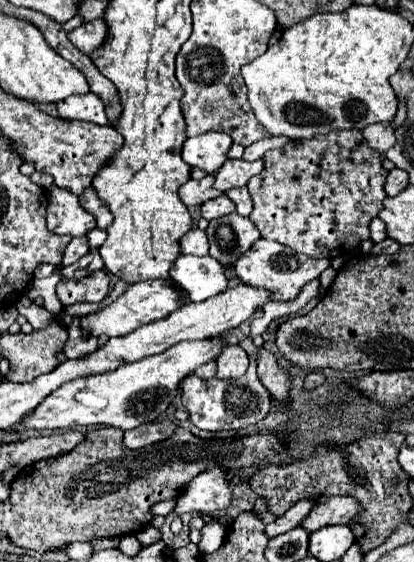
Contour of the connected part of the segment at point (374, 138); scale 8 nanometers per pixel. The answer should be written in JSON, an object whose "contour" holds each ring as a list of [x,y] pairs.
{"contour":[[[375,123],[375,125],[367,125],[363,129],[363,137],[369,143],[369,147],[381,155],[385,155],[393,143],[395,143],[395,135],[393,135],[393,127],[391,123]]]}

